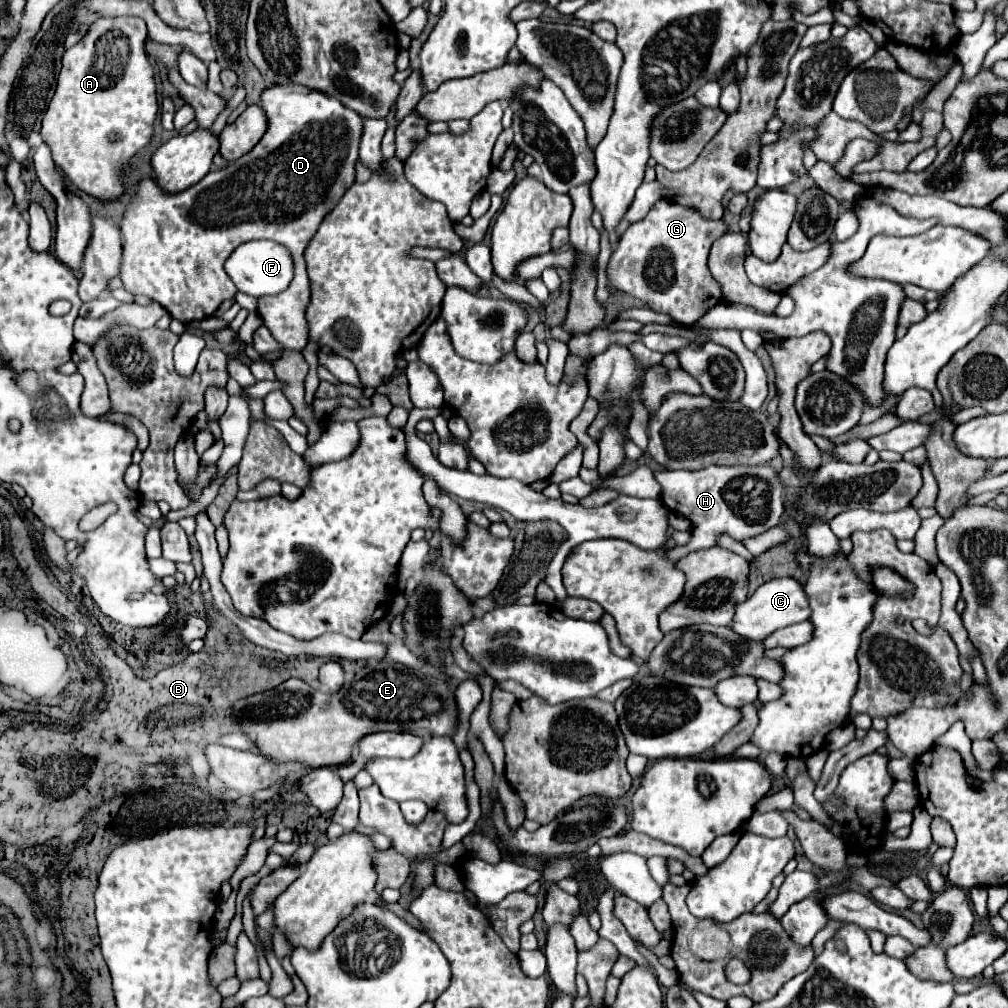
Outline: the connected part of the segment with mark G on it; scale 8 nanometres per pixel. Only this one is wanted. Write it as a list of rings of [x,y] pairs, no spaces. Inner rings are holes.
[[[660,201],[652,207],[652,211],[642,221],[632,223],[622,235],[608,263],[608,285],[618,287],[620,291],[642,299],[654,311],[666,313],[674,317],[678,323],[684,323],[684,325],[694,323],[702,315],[706,315],[708,309],[712,309],[714,305],[722,301],[722,287],[708,269],[708,255],[710,255],[712,243],[720,239],[726,231],[728,231],[728,225],[722,219],[712,221],[702,217],[700,211],[694,207],[680,207],[678,203]]]

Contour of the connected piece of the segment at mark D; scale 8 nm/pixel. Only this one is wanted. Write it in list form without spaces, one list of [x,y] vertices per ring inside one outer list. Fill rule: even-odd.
[[[272,85],[262,93],[260,107],[268,115],[268,131],[260,143],[244,157],[232,161],[222,171],[210,171],[194,187],[180,191],[178,195],[166,195],[158,183],[144,179],[138,185],[138,193],[128,207],[122,221],[122,271],[120,279],[124,287],[134,295],[144,295],[160,303],[174,319],[188,325],[214,315],[222,301],[234,299],[236,285],[224,271],[228,255],[242,243],[254,239],[270,239],[288,247],[294,259],[294,279],[290,287],[274,297],[258,299],[258,313],[272,337],[284,349],[302,351],[308,343],[306,305],[310,301],[310,279],[306,273],[304,251],[310,239],[316,235],[322,219],[330,213],[346,189],[354,183],[354,165],[358,161],[358,143],[362,137],[362,117],[338,103],[338,99],[308,89],[304,85]]]

